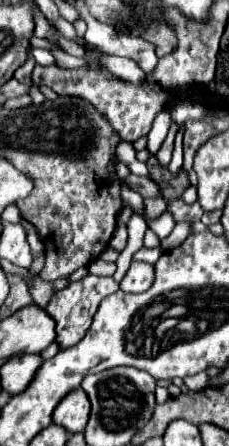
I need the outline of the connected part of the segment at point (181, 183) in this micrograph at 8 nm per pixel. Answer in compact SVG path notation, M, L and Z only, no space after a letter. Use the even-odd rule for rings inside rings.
M151 156L151 158L147 160L147 168L149 168L149 178L153 178L153 180L159 184L159 188L161 188L161 192L163 192L163 198L165 198L167 202L171 202L171 200L175 200L175 198L181 198L181 194L183 194L183 192L187 190L187 186L189 186L185 170L181 170L181 174L179 174L177 178L173 178L169 170L161 170L159 162L155 160L155 156Z

